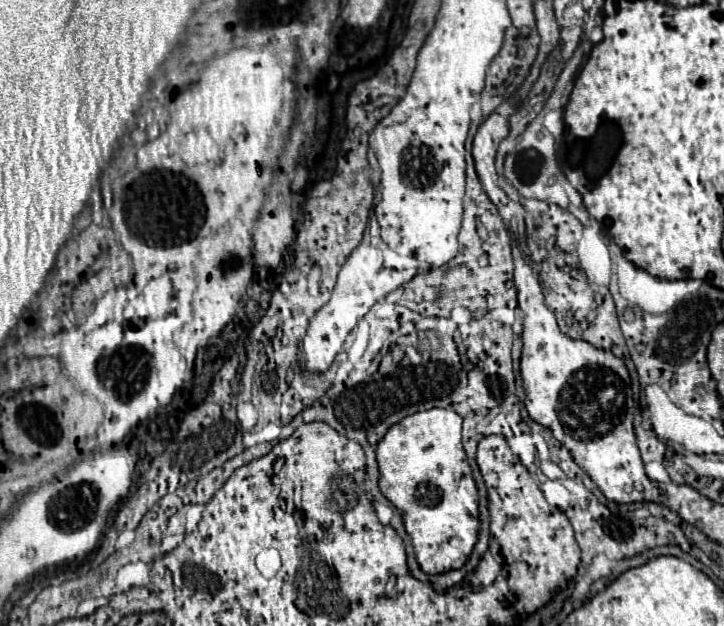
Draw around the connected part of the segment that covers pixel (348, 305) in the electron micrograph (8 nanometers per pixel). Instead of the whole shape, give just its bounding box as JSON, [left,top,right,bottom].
[299,229,403,372]

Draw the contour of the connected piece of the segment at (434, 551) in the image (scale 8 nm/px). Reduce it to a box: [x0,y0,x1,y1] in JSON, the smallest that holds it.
[377,408,479,576]

